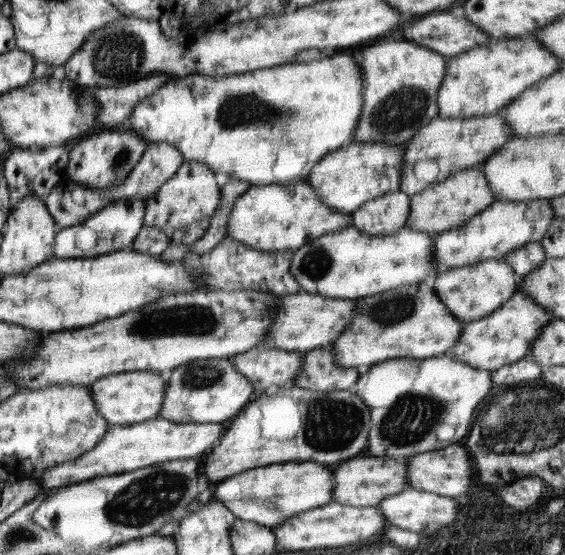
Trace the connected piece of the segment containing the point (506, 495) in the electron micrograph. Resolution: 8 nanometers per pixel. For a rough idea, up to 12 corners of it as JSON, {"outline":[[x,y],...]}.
{"outline":[[539,477],[498,488],[504,502],[526,510],[542,498]]}

